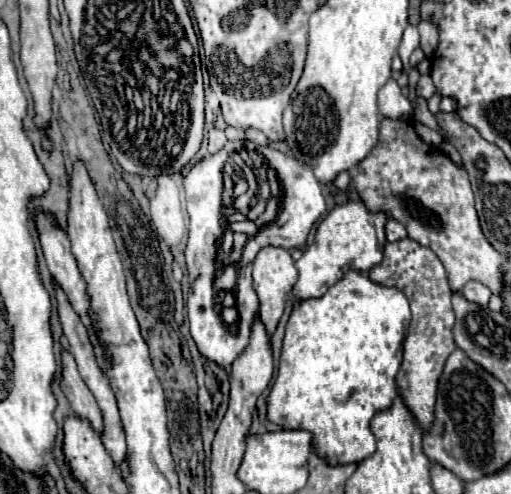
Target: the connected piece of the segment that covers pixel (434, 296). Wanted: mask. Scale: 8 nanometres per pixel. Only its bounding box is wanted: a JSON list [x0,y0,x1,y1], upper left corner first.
[367,238,455,434]

